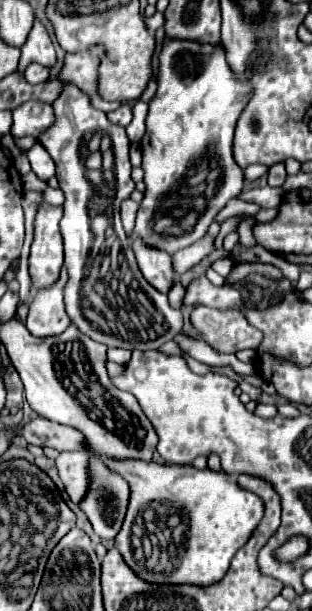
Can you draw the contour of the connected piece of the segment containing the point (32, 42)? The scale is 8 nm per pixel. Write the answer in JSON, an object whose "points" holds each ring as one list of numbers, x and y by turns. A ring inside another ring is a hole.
{"points":[[35,20,31,34,29,34,25,46,21,48,21,62,19,62,17,72,25,72,31,62,39,62,39,64,43,62,43,66,49,68,55,68,55,64,57,64,57,54,55,54,53,42,39,20]]}

